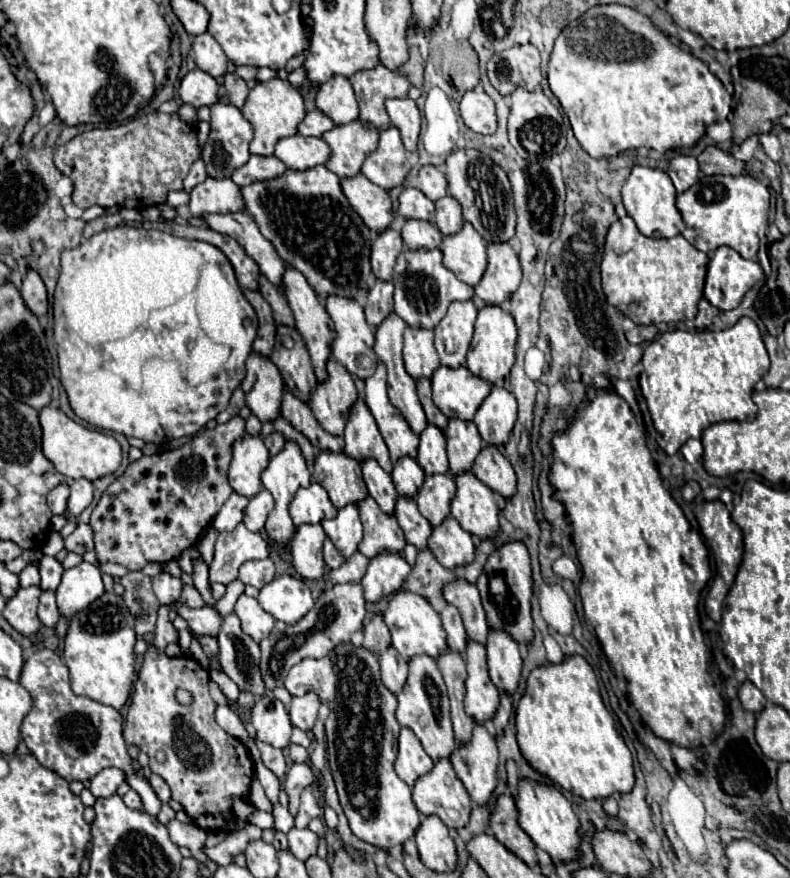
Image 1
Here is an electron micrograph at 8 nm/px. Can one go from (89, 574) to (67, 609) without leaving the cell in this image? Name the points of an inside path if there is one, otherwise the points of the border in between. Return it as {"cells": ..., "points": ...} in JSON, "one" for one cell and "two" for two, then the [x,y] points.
{"cells":"one","points":[[76,591]]}

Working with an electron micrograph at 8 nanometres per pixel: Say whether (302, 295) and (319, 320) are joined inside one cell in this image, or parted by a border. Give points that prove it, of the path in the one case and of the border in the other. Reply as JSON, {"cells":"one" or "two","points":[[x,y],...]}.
{"cells":"one","points":[[307,309]]}

